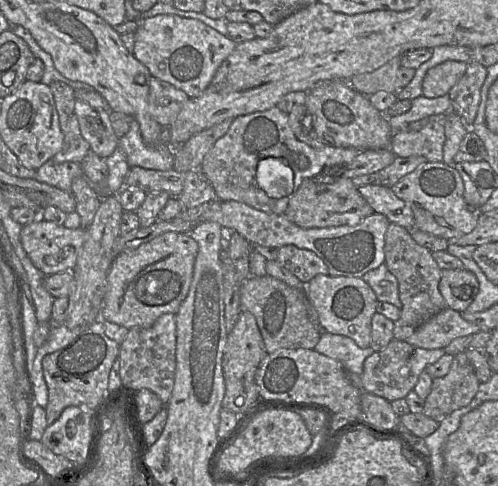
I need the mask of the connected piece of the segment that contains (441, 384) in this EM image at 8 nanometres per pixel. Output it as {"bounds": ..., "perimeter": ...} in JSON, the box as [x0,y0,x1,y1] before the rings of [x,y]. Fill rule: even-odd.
{"bounds":[423,352,480,423],"perimeter":[[[465,352],[454,356],[447,375],[432,381],[423,414],[440,423],[453,411],[467,406],[477,394],[480,381]]]}

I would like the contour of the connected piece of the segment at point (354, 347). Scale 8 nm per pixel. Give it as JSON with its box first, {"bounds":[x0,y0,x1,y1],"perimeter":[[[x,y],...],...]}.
{"bounds":[314,331,374,375],"perimeter":[[[322,331],[314,348],[320,354],[337,360],[346,372],[362,375],[364,362],[374,353],[370,347],[362,349],[349,337]]]}

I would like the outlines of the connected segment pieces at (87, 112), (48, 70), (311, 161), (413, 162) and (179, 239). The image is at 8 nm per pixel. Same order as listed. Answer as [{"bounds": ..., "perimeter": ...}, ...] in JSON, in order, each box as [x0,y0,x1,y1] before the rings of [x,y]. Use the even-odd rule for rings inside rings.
[{"bounds":[74,99,119,159],"perimeter":[[[76,99],[74,106],[81,135],[89,143],[90,150],[102,159],[107,159],[119,145],[119,138],[111,125],[109,112],[79,99]]]},{"bounds":[10,25,95,91],"perimeter":[[[11,25],[10,30],[12,30],[16,35],[21,37],[29,45],[35,58],[39,58],[44,63],[44,73],[41,78],[41,82],[46,85],[50,85],[54,81],[61,81],[74,89],[85,89],[87,91],[95,90],[92,86],[80,82],[73,81],[65,76],[63,76],[55,67],[52,57],[49,53],[43,50],[40,45],[33,38],[31,33],[20,25]]]},{"bounds":[199,107,363,215],"perimeter":[[[272,107],[266,111],[236,117],[225,135],[204,156],[199,172],[210,182],[217,199],[239,201],[266,213],[282,215],[304,179],[313,178],[337,163],[350,163],[361,151],[363,150],[329,145],[312,148],[296,138],[289,125],[288,114]],[[267,157],[280,159],[292,169],[294,181],[291,195],[280,199],[271,198],[258,186],[257,165]]]},{"bounds":[352,156,428,188],"perimeter":[[[422,156],[396,157],[387,167],[375,173],[352,178],[356,187],[364,185],[379,185],[391,188],[400,179],[413,172],[428,161]]]},{"bounds":[101,232,198,329],"perimeter":[[[166,232],[136,249],[116,255],[107,274],[101,320],[127,329],[149,328],[161,315],[176,314],[188,295],[198,248],[190,234]]]}]

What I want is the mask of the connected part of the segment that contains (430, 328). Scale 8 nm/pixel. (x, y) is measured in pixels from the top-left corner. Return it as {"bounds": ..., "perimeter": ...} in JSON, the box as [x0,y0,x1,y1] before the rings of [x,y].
{"bounds":[405,307,479,350],"perimeter":[[[446,307],[418,327],[405,341],[414,347],[432,350],[445,348],[454,339],[479,330],[477,325],[466,321],[461,312]]]}

